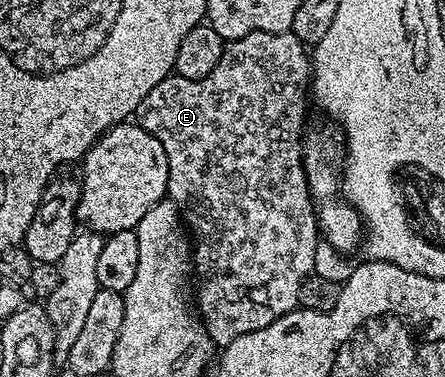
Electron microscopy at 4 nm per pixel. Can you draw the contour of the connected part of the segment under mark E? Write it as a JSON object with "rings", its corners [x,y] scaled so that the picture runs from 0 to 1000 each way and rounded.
{"rings":[[[654,80],[625,88],[596,82],[553,88],[553,98],[524,103],[506,122],[490,172],[481,172],[481,183],[463,204],[420,210],[393,194],[375,199],[371,210],[355,215],[355,225],[346,225],[335,244],[317,255],[301,284],[303,324],[312,326],[319,342],[328,342],[328,353],[355,363],[364,395],[373,395],[378,430],[373,517],[398,552],[411,554],[411,589],[436,637],[436,740],[443,740],[436,814],[458,881],[485,915],[510,915],[553,883],[598,873],[598,862],[625,851],[625,841],[634,841],[643,828],[667,822],[679,745],[703,727],[710,703],[715,594],[706,562],[706,531],[692,507],[679,408],[679,361],[688,345],[683,281],[697,273],[697,146],[683,135],[690,135],[685,114],[667,93],[656,90]]]}

